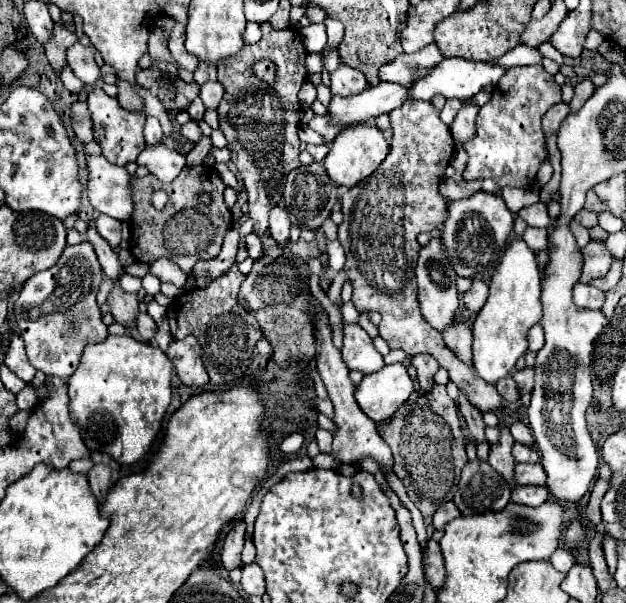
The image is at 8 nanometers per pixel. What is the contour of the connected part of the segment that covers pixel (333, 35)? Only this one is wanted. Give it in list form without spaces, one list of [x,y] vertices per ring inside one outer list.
[[[328,17],[328,19],[324,21],[324,25],[326,25],[326,29],[328,29],[328,43],[326,43],[326,47],[328,47],[328,49],[334,49],[334,47],[342,41],[342,23]]]

